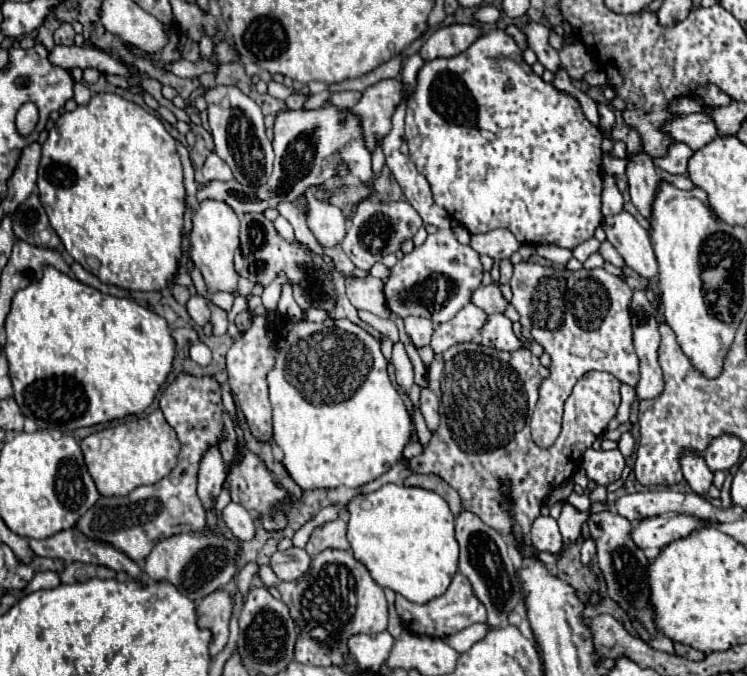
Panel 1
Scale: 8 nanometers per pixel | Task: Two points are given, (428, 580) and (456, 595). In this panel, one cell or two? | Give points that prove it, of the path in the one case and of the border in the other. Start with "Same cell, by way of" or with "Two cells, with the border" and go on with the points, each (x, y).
Two cells, with the border (409, 600), (417, 604), (425, 604), (425, 602), (441, 596), (443, 592), (447, 591), (453, 576), (458, 571)

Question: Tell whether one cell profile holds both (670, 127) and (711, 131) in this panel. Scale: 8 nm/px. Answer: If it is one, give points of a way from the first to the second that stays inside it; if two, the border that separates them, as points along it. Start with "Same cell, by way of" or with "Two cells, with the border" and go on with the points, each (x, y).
Same cell, by way of (681, 134)

